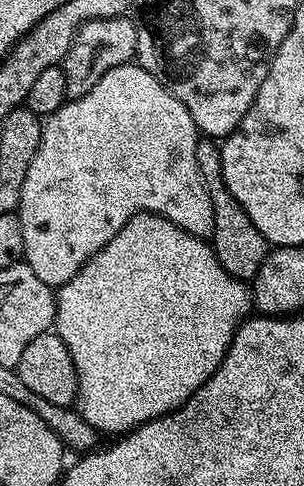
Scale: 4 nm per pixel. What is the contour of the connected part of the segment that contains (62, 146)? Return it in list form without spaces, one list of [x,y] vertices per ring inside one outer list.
[[[135,61],[117,65],[117,69],[109,69],[109,73],[105,73],[105,77],[101,77],[101,81],[97,81],[97,85],[93,85],[93,89],[89,89],[89,93],[85,93],[81,98],[68,98],[62,107],[46,116],[41,141],[33,153],[33,161],[29,161],[29,169],[21,185],[17,214],[21,221],[21,237],[25,239],[23,259],[29,265],[29,269],[33,269],[33,273],[37,273],[37,277],[41,277],[45,285],[58,289],[64,283],[68,283],[132,217],[144,213],[160,215],[173,221],[173,225],[185,229],[189,234],[196,235],[199,239],[207,239],[214,232],[215,222],[207,186],[197,165],[197,145],[200,138],[201,132],[196,127],[189,109],[185,109],[185,105],[181,105],[181,101],[177,101],[177,97],[173,97],[173,93],[169,93],[169,89],[165,89],[165,85],[157,81],[157,77],[153,77],[153,73],[149,73]]]

